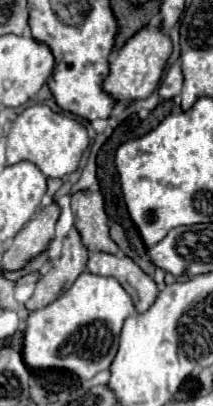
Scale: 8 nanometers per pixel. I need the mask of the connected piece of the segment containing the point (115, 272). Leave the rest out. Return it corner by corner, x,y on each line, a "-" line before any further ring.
93,252
89,256
87,268
93,274
117,278
121,286
131,294
137,312
145,312
159,294
155,280
149,274
145,274
129,256

